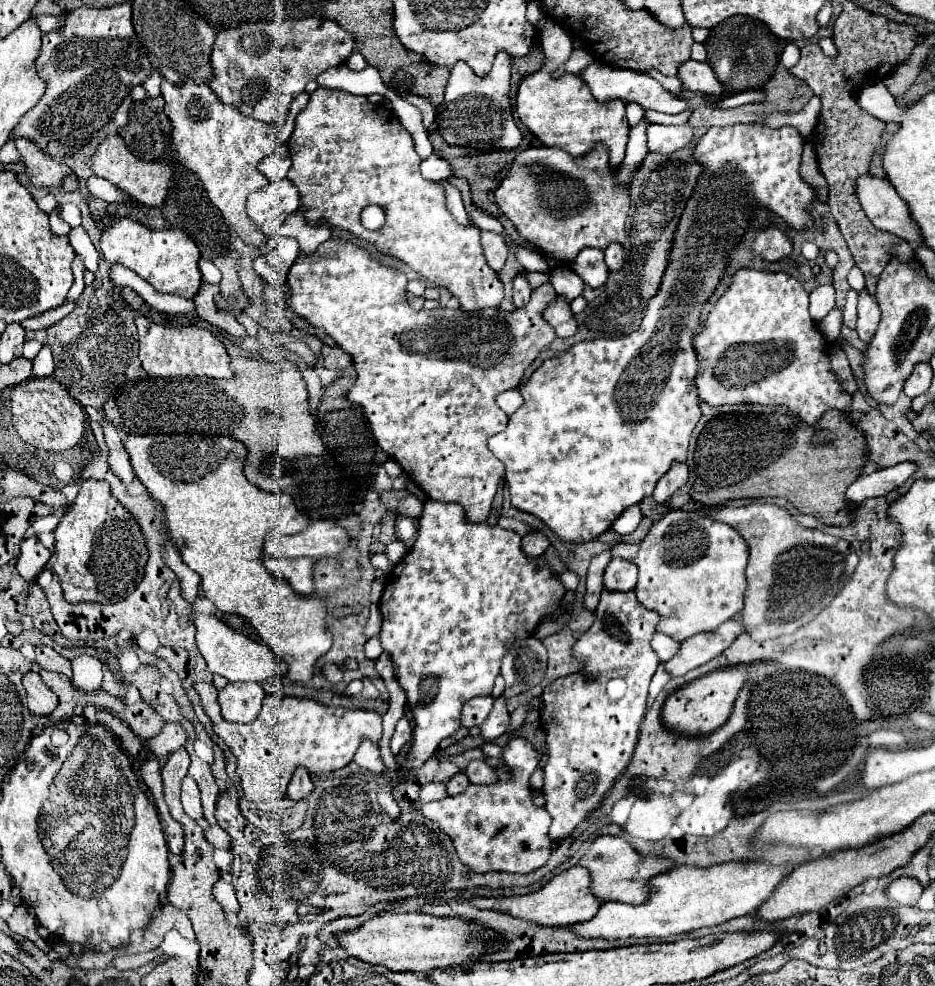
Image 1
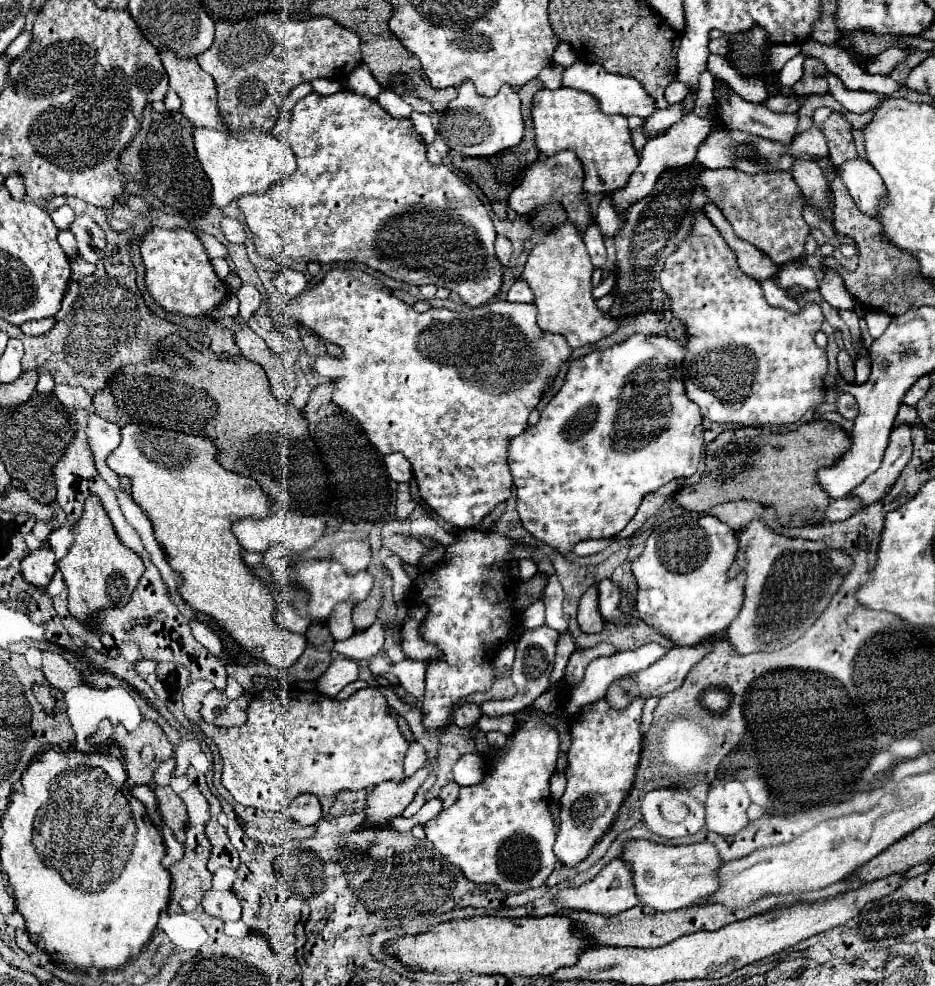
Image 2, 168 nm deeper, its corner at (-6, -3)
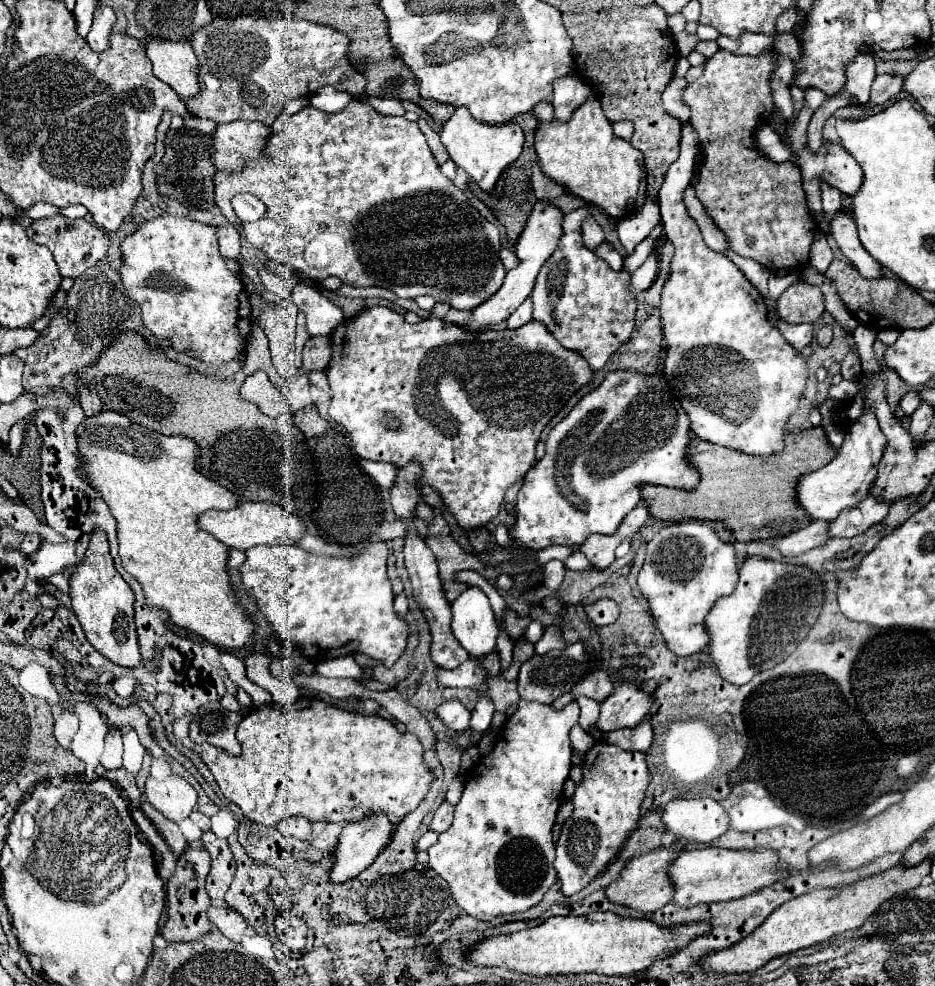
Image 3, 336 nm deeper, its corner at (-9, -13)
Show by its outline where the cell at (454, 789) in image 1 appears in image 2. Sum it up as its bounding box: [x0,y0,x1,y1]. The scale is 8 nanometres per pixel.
[440,782,460,808]

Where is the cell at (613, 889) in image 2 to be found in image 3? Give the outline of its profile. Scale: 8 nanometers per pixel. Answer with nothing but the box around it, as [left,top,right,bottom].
[605,840,685,914]

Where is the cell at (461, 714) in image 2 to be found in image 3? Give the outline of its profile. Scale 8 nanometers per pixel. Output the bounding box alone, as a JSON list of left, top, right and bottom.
[435,700,471,732]

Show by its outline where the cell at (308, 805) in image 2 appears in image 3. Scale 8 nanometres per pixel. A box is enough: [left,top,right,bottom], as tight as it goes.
[277,816,311,840]

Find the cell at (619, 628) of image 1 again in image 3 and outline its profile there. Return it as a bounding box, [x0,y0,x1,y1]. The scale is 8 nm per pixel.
[555,744,651,896]

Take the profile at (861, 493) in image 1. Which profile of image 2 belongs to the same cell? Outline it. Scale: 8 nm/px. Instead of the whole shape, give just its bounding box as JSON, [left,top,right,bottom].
[826,494,862,522]

